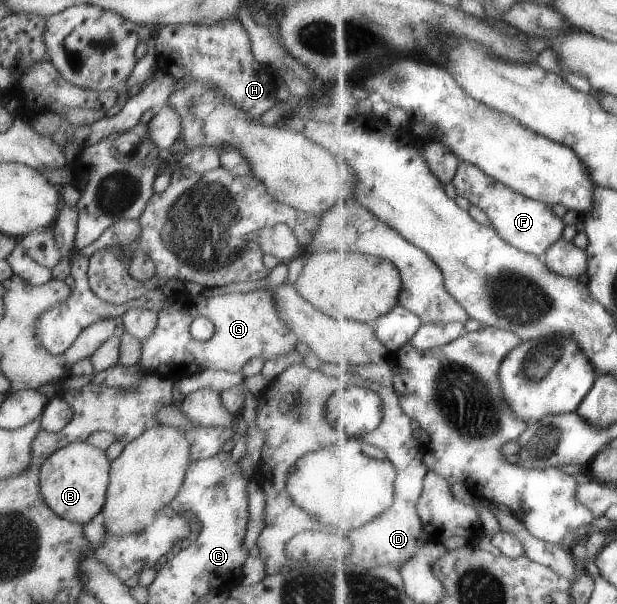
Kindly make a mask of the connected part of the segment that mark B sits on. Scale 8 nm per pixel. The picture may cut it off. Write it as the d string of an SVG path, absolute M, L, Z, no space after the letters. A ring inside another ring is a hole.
M85 441L56 450L40 470L40 493L45 504L69 522L87 524L105 506L110 466L111 461L105 451Z

